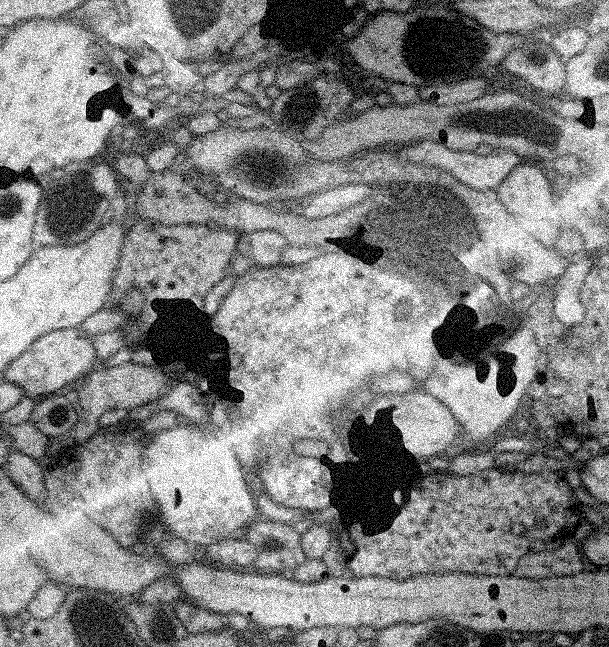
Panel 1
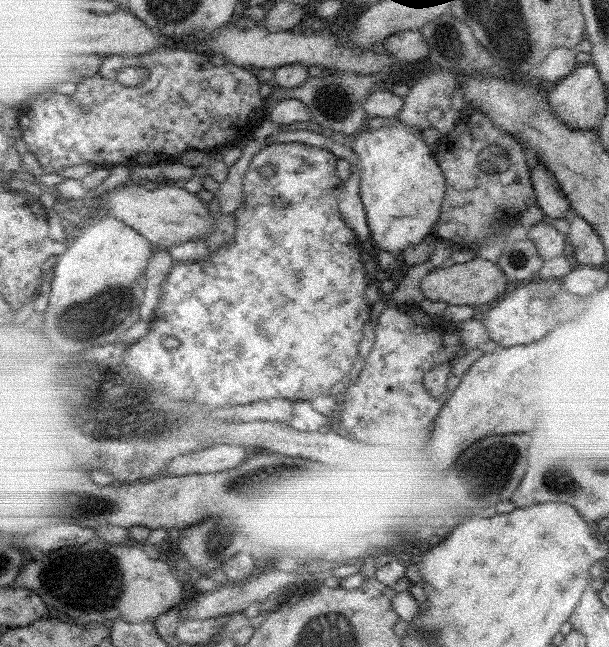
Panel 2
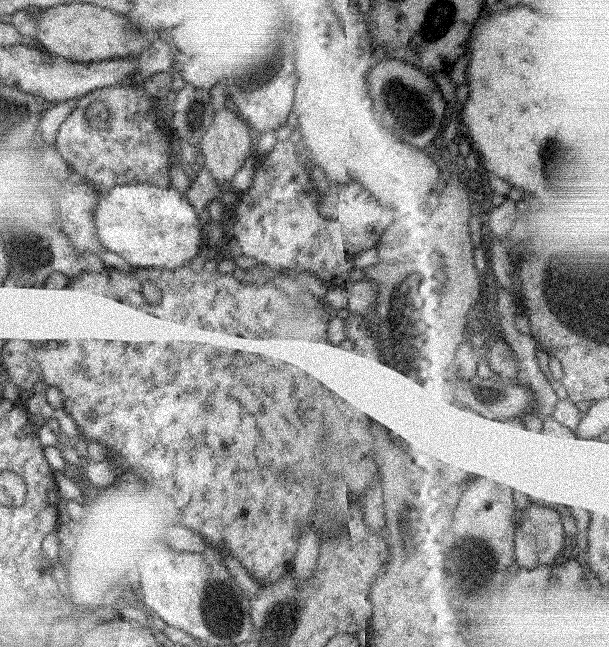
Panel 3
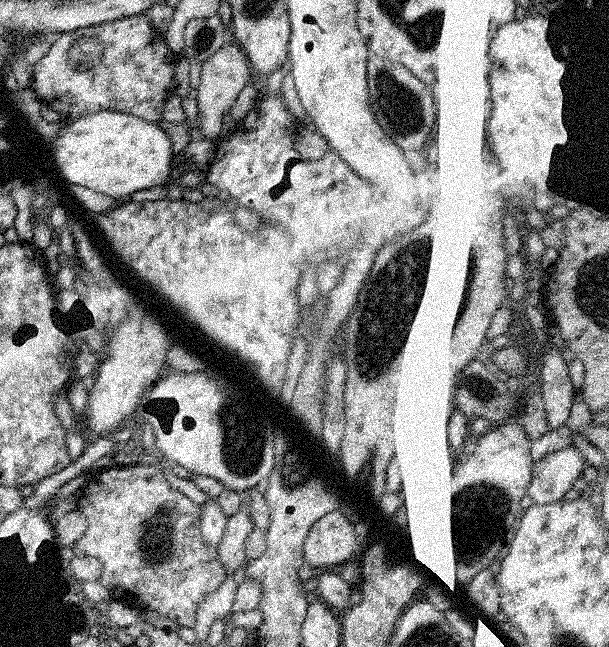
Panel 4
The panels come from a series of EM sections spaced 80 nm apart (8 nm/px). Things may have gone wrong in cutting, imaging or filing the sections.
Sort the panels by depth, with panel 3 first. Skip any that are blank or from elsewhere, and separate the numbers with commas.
3, 4, 2, 1

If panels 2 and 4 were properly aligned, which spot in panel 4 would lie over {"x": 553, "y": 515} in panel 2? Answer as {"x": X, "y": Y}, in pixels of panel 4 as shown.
{"x": 493, "y": 46}

